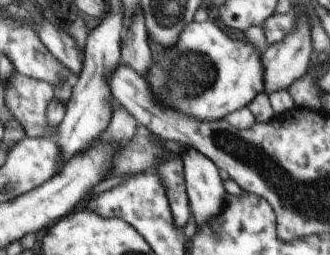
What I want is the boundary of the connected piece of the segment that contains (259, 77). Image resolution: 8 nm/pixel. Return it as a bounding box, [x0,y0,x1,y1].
[144,19,266,122]

